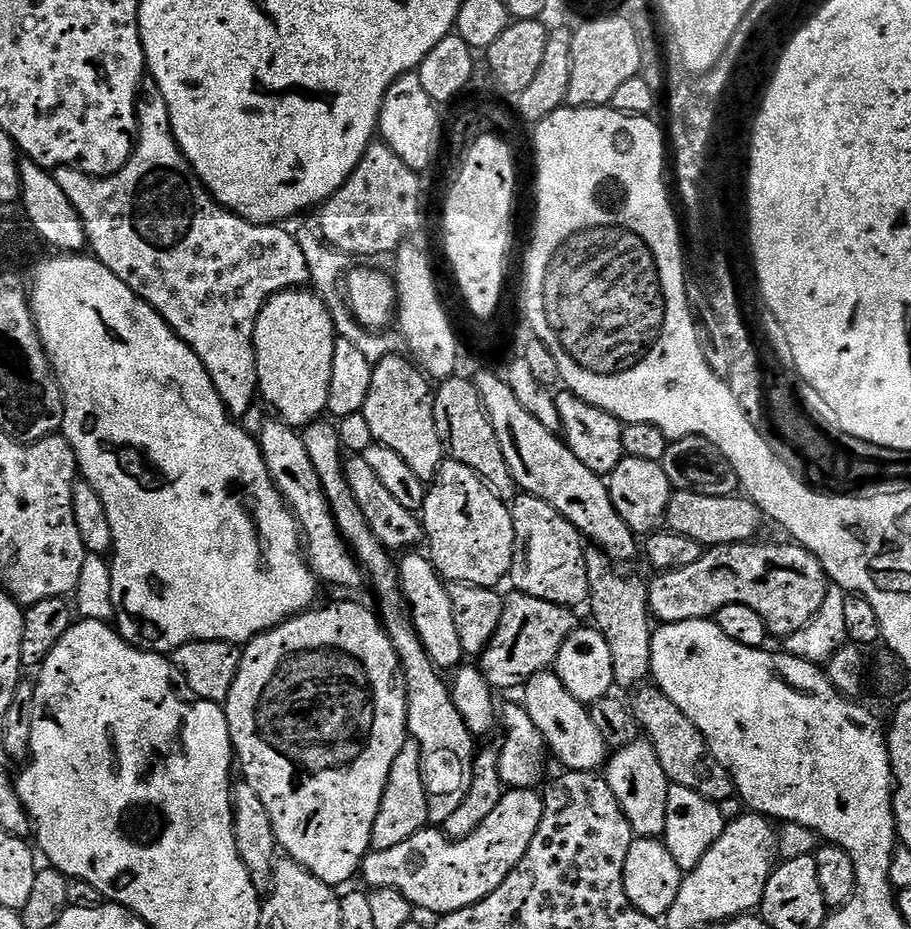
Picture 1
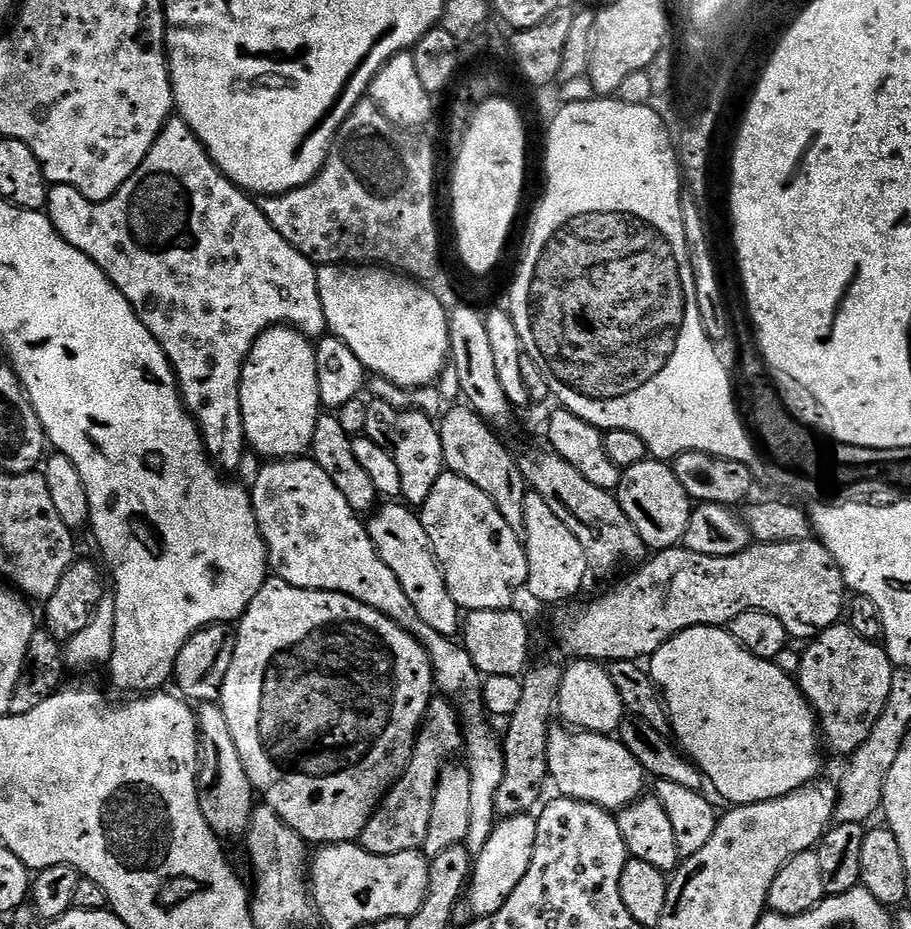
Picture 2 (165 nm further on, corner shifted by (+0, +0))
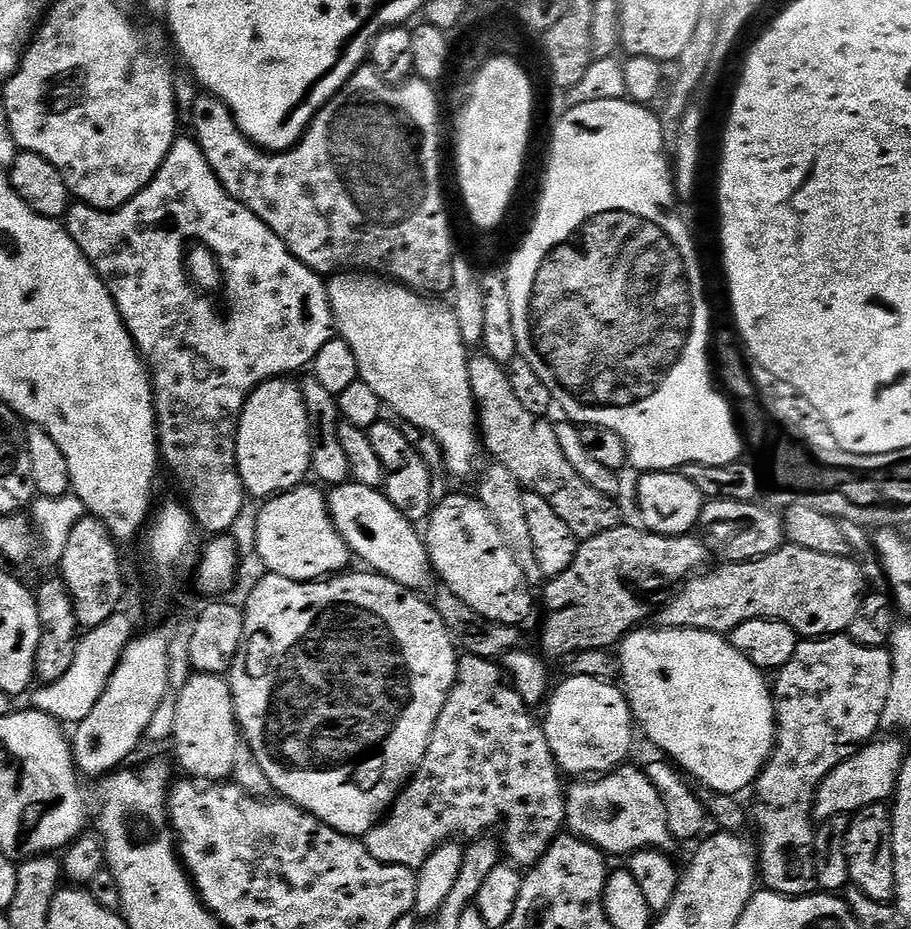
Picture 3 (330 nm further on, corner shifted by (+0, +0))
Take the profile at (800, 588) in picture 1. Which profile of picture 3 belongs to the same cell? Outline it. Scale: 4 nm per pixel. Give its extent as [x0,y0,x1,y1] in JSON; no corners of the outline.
[660,543,866,638]

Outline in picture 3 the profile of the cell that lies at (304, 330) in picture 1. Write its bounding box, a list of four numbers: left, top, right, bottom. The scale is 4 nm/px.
[236,378,312,502]

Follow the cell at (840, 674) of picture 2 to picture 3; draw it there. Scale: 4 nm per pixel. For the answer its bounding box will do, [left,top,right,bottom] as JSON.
[750,634,892,896]

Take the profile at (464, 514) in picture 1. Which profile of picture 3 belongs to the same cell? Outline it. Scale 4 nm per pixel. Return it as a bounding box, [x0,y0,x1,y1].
[426,492,532,625]

